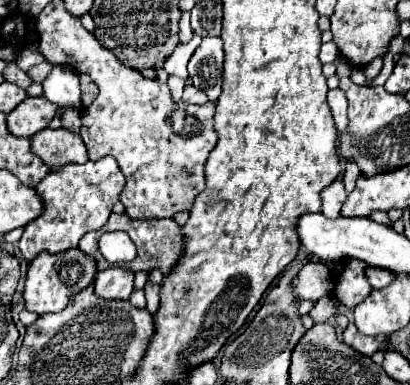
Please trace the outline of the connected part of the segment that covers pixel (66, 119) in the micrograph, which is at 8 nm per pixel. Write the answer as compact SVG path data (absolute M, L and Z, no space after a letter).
M66 111L62 113L62 127L70 131L80 131L80 111Z

